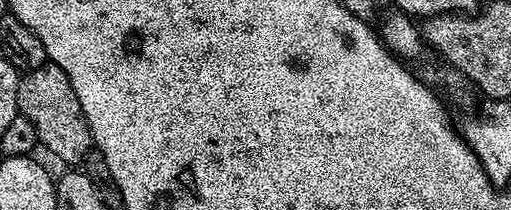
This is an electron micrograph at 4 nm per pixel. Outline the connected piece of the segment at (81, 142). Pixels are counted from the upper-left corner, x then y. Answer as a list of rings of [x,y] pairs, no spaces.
[[[46,64],[35,69],[28,69],[20,77],[18,113],[24,114],[37,128],[42,149],[56,154],[67,164],[79,164],[93,148],[91,129],[85,120],[85,112],[81,108],[81,100],[77,100],[77,92],[73,92],[73,84],[69,84],[69,76],[61,72],[61,68]]]

